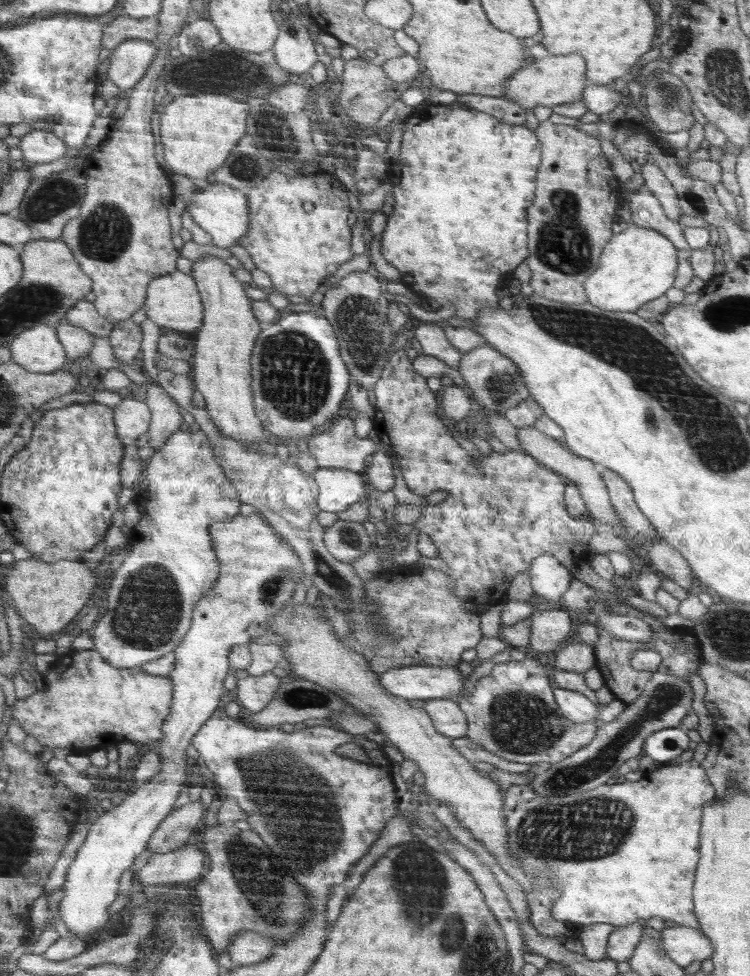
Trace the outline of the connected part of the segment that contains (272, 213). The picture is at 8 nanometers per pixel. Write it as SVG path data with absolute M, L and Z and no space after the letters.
M274 171L247 195L252 226L238 244L246 248L256 269L269 274L273 291L309 299L323 279L352 259L350 228L346 224L350 206L336 175L289 177Z

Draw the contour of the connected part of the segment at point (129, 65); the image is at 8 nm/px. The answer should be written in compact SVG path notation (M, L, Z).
M132 39L120 44L110 58L107 79L124 91L138 87L158 58L158 42Z

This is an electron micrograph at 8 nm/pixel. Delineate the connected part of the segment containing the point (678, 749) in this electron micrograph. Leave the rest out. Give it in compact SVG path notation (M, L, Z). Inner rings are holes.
M682 726L664 727L653 733L645 740L642 756L649 756L654 761L667 764L680 756L684 750L688 750L688 736Z

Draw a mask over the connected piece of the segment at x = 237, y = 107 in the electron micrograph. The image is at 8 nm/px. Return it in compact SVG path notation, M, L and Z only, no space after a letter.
M202 93L175 100L162 113L161 134L165 158L172 173L204 183L208 176L226 164L241 138L247 134L250 106L226 94Z

